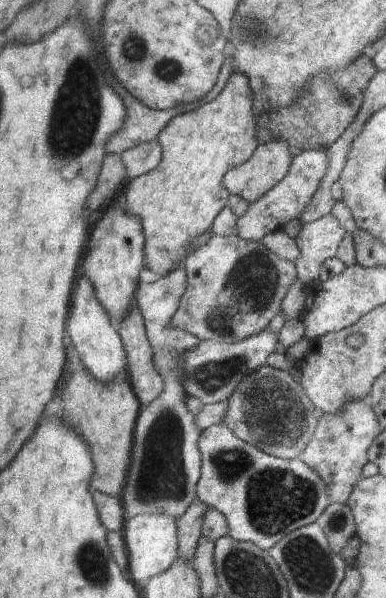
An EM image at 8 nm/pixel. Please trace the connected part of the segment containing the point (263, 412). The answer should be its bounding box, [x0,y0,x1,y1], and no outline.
[223,363,319,459]

